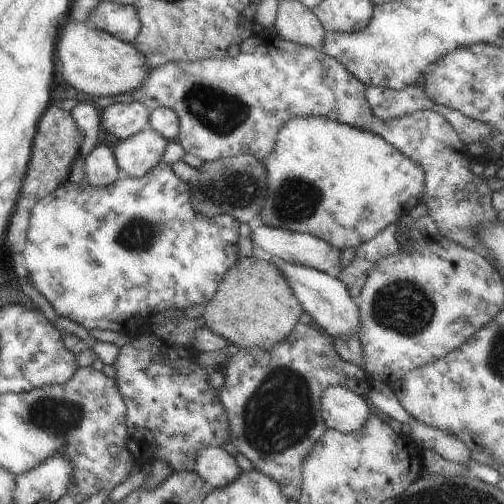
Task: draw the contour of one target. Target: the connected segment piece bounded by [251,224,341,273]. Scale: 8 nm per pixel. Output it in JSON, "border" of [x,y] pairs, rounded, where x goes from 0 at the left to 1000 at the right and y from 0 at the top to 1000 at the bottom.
{"border":[[[518,444],[502,448],[498,478],[502,488],[520,492],[538,510],[558,512],[585,526],[603,526],[643,542],[667,540],[675,532],[677,498],[611,462]]]}

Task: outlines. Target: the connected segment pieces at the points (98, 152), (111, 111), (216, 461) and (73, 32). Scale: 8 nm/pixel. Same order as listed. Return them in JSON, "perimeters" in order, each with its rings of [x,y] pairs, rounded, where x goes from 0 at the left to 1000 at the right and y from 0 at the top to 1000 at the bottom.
{"perimeters":[[[[188,290],[165,335],[171,361],[188,371],[208,371],[234,357],[226,300],[214,290]]],[[[274,200],[226,204],[198,220],[196,240],[204,258],[222,262],[236,280],[244,280],[294,252],[302,220],[304,216]]],[[[407,887],[391,899],[385,935],[427,970],[458,958],[482,933],[448,891]]],[[[135,36],[123,48],[113,81],[111,141],[119,141],[127,159],[147,175],[179,190],[234,190],[262,185],[278,175],[302,135],[290,109],[264,85],[246,83],[177,46],[147,44]]]]}

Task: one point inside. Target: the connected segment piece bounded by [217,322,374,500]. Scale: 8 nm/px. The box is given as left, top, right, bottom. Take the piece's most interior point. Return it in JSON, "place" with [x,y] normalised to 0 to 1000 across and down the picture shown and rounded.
{"place":[540,788]}

